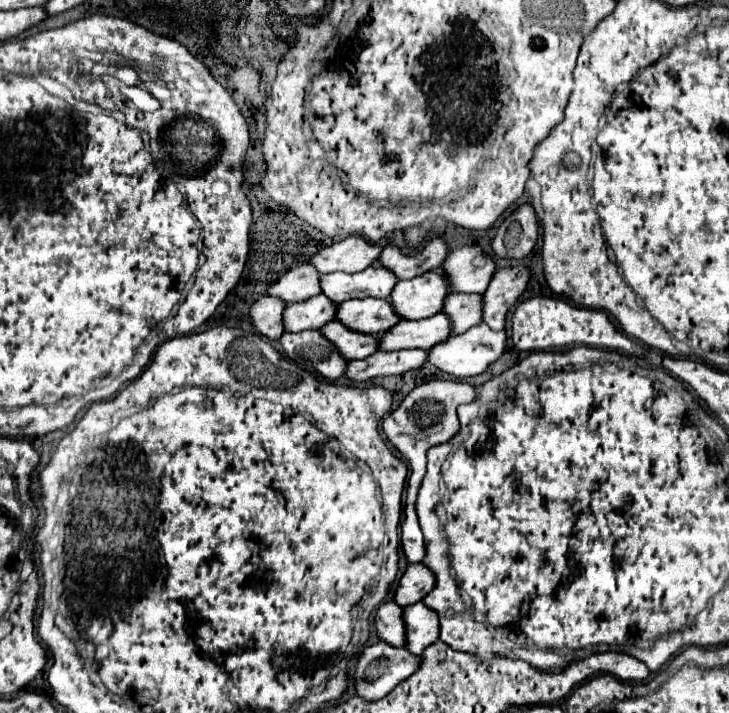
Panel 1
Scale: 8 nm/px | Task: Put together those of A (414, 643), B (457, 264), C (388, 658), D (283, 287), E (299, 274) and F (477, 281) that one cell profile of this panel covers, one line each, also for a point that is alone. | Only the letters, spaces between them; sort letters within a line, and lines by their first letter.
A
B F
C
D E

